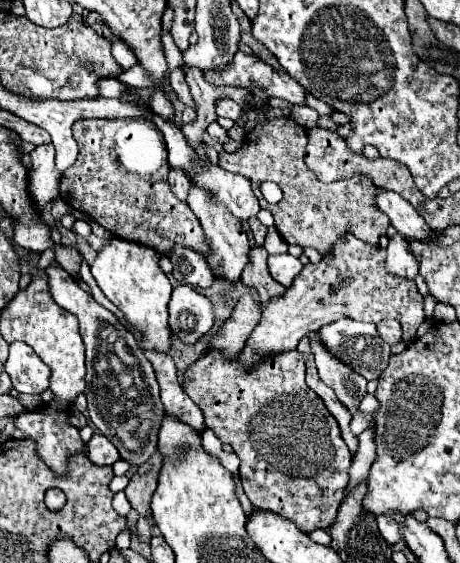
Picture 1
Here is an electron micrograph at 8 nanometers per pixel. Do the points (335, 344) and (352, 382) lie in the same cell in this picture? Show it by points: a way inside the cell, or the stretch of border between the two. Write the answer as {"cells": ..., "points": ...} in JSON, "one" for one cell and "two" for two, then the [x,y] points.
{"cells":"two","points":[[317,332],[319,341],[333,357],[336,357],[339,361],[353,369],[353,371],[365,377],[368,382]]}

